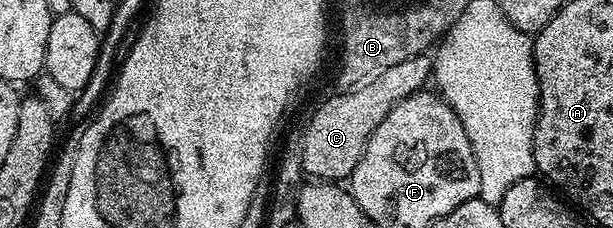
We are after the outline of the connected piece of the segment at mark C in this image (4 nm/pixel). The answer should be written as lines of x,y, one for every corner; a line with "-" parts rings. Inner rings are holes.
422,53
404,60
396,67
387,68
382,76
375,77
361,91
333,93
333,98
326,99
313,112
308,127
302,133
302,164
305,175
312,180
335,183
350,179
378,124
400,101
423,91
433,74
433,59
427,53

